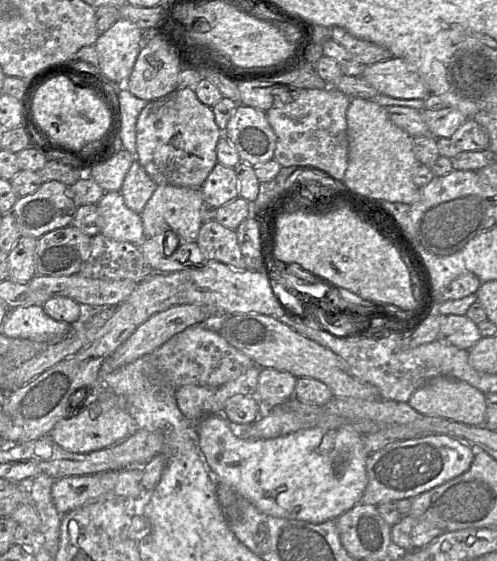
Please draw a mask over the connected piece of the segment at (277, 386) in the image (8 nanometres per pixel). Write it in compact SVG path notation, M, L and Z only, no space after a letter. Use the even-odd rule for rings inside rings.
M261 368L256 396L264 407L275 407L295 394L297 378L289 372Z

